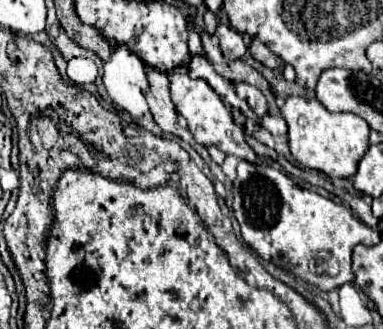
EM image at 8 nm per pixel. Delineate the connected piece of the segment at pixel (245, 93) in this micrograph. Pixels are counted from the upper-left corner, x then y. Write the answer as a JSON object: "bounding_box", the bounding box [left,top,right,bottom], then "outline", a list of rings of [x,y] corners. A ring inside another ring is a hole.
{"bounding_box":[235,82,267,120],"outline":[[[241,82],[241,84],[237,84],[235,90],[237,90],[239,98],[247,100],[249,108],[255,112],[255,116],[259,120],[267,114],[267,102],[265,102],[265,96],[263,96],[263,92],[259,88],[255,88],[255,86],[247,84],[247,82]]]}

